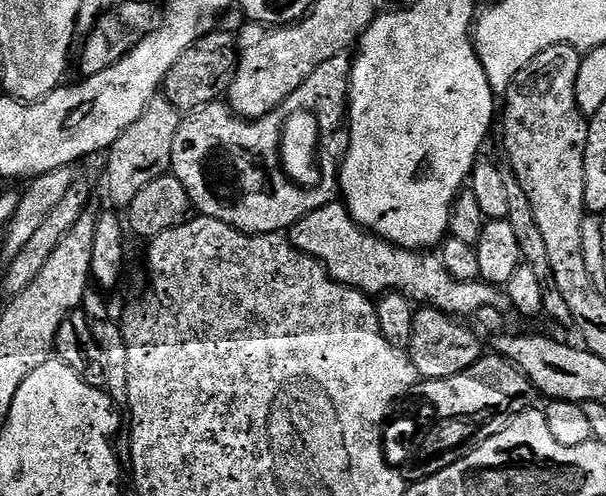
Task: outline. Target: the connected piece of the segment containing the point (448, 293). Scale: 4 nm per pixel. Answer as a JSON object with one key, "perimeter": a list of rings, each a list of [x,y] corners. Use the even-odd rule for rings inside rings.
{"perimeter":[[[341,202],[319,206],[319,210],[311,210],[311,214],[307,214],[302,220],[288,228],[287,238],[300,252],[321,263],[329,271],[329,277],[332,280],[348,288],[364,292],[370,298],[380,298],[387,292],[399,292],[412,300],[414,305],[432,306],[454,318],[473,318],[479,310],[496,308],[499,304],[498,289],[494,285],[487,284],[482,279],[459,282],[459,278],[451,278],[451,274],[447,274],[447,266],[443,266],[440,255],[436,251],[400,248],[397,244],[387,242],[383,237],[359,226]]]}

